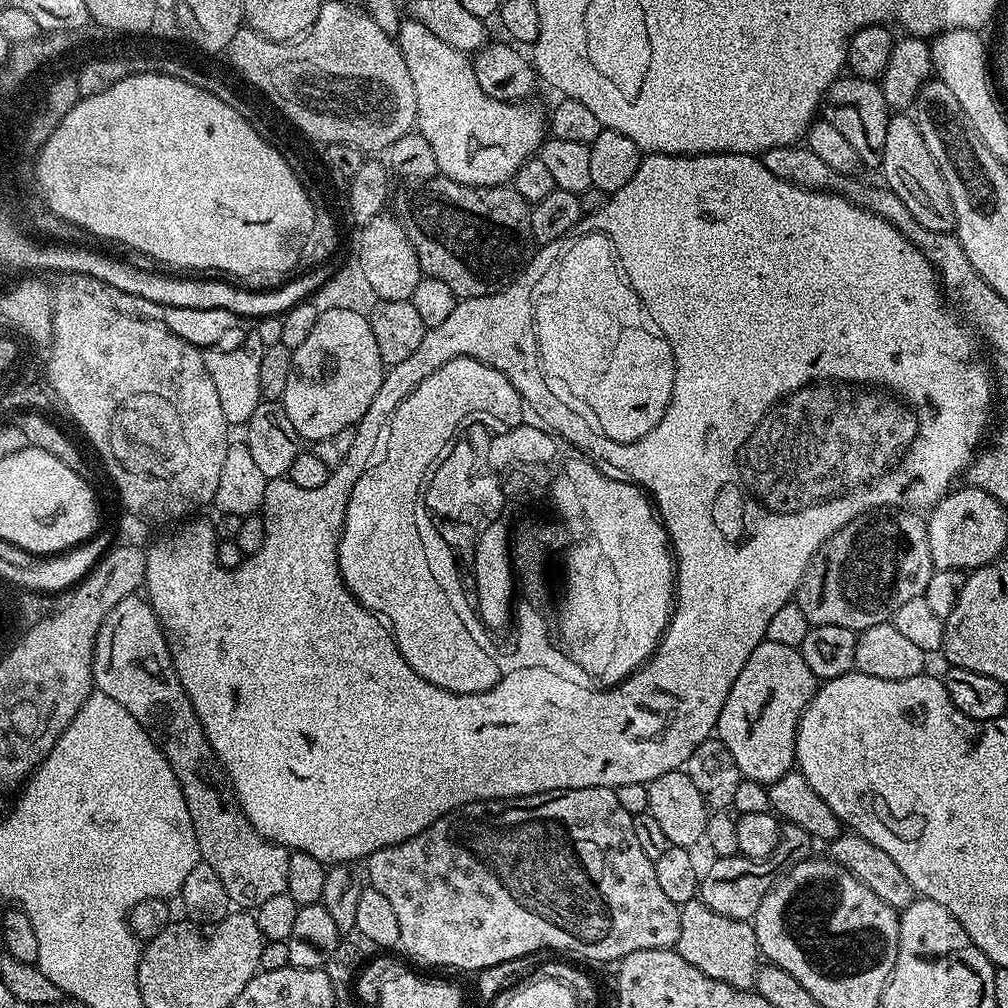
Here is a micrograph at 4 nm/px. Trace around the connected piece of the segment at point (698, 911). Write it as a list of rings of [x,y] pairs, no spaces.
[[[699,898],[680,905],[680,933],[675,950],[702,974],[745,990],[755,985],[756,974],[762,967],[755,927],[747,920],[726,918],[726,914],[710,910]]]

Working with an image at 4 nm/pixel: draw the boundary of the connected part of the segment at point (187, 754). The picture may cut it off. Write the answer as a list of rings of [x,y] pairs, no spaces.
[[[143,595],[122,598],[122,602],[118,602],[118,606],[114,606],[110,614],[106,614],[100,633],[96,635],[92,655],[92,680],[95,691],[106,694],[106,698],[114,698],[118,706],[130,710],[130,718],[134,718],[136,725],[146,730],[152,741],[160,745],[162,754],[166,762],[170,762],[170,770],[174,770],[174,778],[178,778],[178,786],[186,798],[186,810],[190,810],[190,822],[194,822],[194,834],[198,838],[200,859],[210,866],[210,870],[214,870],[214,874],[218,874],[218,882],[226,886],[229,901],[241,909],[256,910],[252,908],[259,904],[271,905],[277,896],[285,895],[289,849],[258,834],[250,818],[246,818],[241,810],[223,766],[212,754],[212,747],[190,702],[188,692],[178,678],[172,652],[168,648],[168,637],[165,636],[152,605]]]

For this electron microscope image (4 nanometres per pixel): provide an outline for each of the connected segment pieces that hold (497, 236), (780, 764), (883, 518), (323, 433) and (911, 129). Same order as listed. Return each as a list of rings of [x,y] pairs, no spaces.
[[[439,174],[430,180],[422,180],[408,187],[412,188],[402,189],[397,196],[395,193],[394,215],[406,230],[418,254],[420,270],[424,276],[438,278],[438,282],[446,282],[446,286],[454,290],[457,298],[469,300],[494,294],[510,286],[516,281],[517,276],[525,271],[529,263],[528,247],[533,247],[534,244],[530,230],[530,205],[515,188],[466,186],[462,182],[447,180]]]
[[[765,639],[754,646],[754,654],[746,658],[742,674],[734,678],[734,686],[730,686],[730,694],[726,694],[726,706],[722,706],[722,714],[718,714],[715,731],[726,750],[734,754],[743,779],[767,786],[793,771],[798,722],[817,687],[816,676],[810,674],[810,666],[802,662],[799,648]]]
[[[887,507],[883,510],[867,512],[842,526],[816,551],[809,562],[804,581],[794,597],[802,606],[809,625],[846,626],[857,634],[870,626],[878,626],[891,621],[892,615],[910,598],[923,596],[926,582],[930,582],[934,571],[930,558],[928,525],[920,520],[915,511]]]
[[[338,309],[320,313],[306,342],[293,351],[290,379],[282,401],[301,441],[330,438],[338,430],[355,426],[362,414],[366,414],[370,402],[374,402],[385,371],[367,316]]]
[[[892,114],[888,117],[883,172],[883,183],[894,194],[898,194],[898,198],[902,198],[902,206],[910,210],[912,217],[923,228],[935,232],[952,232],[955,229],[954,206],[950,202],[942,170],[938,170],[938,162],[934,162],[934,154],[930,154],[922,134],[918,134],[918,126],[911,115]]]

